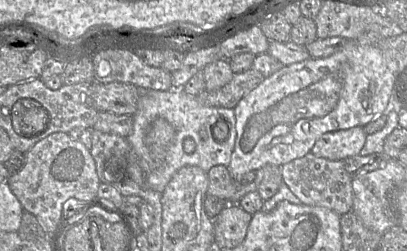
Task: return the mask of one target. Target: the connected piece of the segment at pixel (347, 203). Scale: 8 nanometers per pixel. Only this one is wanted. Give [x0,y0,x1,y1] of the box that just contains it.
[281,152,353,216]

